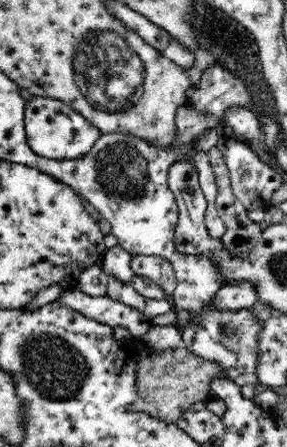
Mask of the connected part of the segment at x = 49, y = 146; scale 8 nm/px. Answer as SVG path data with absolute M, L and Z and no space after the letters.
M32 97L25 103L24 126L29 148L37 153L37 156L55 162L81 159L91 152L102 135L99 128L85 120L83 115L79 115L69 105L47 97Z

